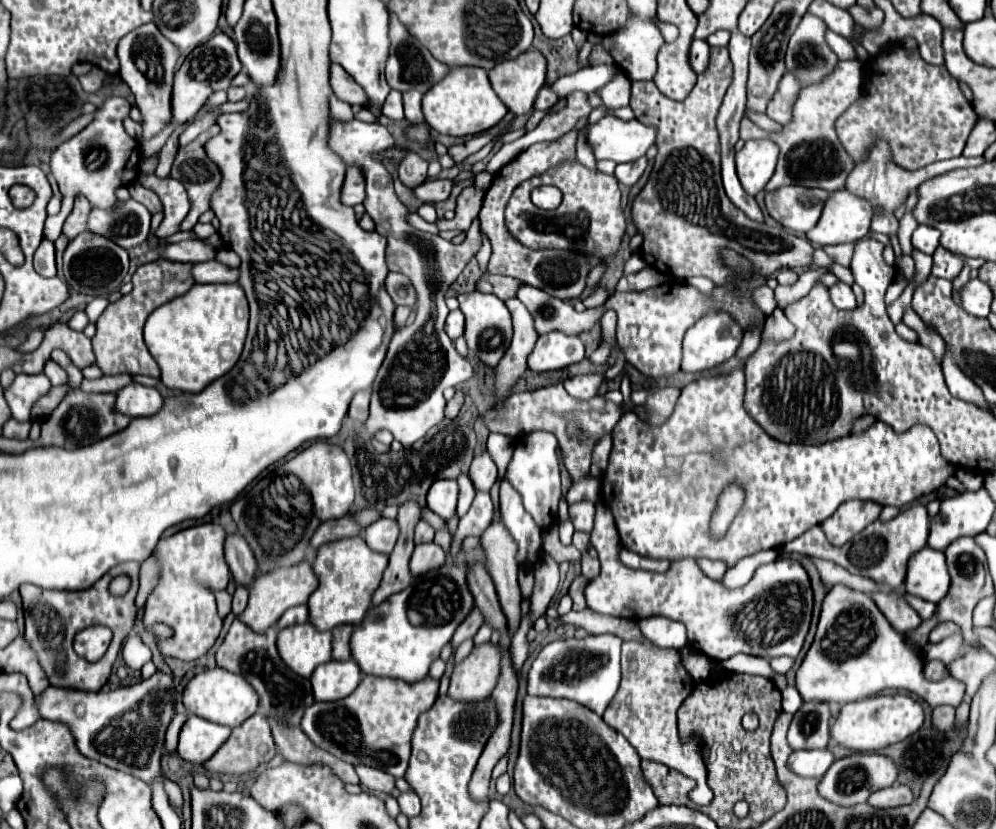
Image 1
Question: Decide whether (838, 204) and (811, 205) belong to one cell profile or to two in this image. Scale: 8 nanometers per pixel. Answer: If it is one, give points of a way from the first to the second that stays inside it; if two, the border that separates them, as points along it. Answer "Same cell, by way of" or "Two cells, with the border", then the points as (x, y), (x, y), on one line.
Two cells, with the border (804, 236), (820, 220), (822, 210), (825, 208), (826, 200), (829, 200), (830, 193)

